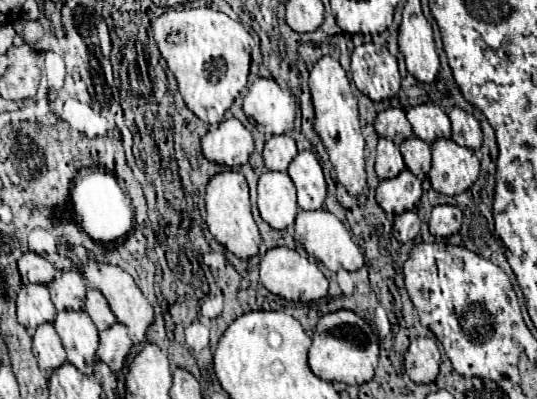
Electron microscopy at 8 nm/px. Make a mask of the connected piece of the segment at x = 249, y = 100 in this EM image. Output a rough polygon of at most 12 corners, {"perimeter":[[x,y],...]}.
{"perimeter":[[255,79],[243,111],[265,135],[289,133],[297,104],[273,79]]}

